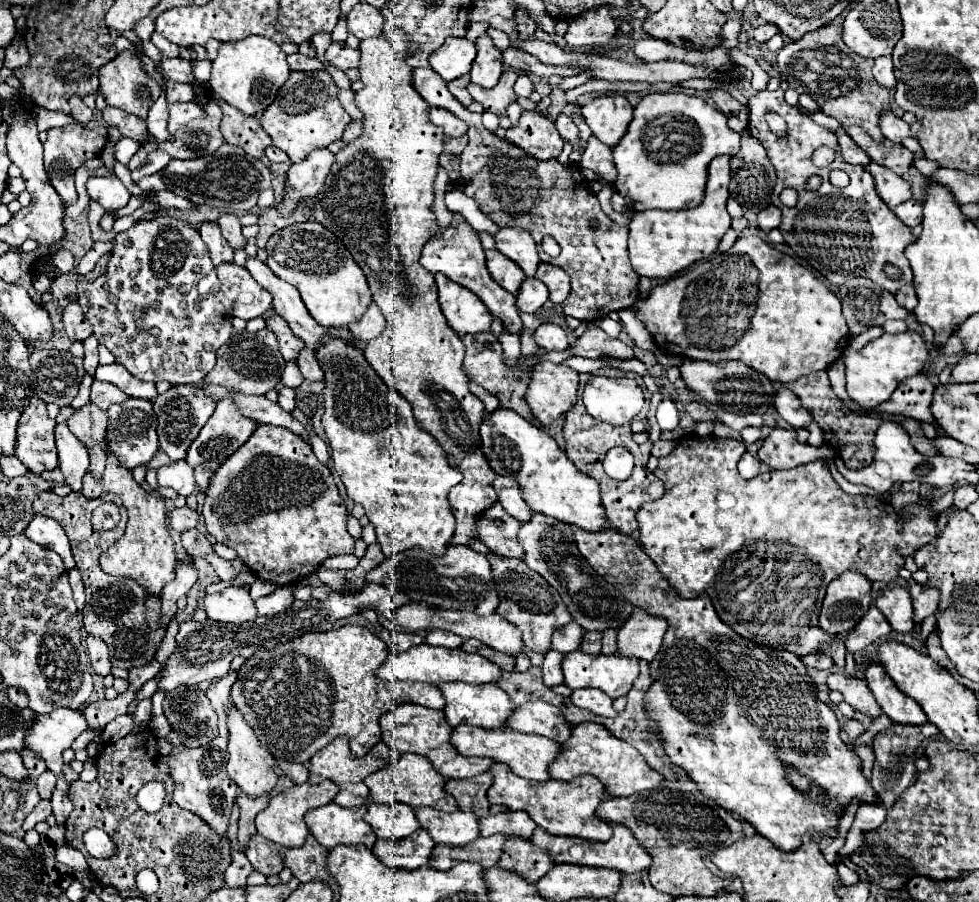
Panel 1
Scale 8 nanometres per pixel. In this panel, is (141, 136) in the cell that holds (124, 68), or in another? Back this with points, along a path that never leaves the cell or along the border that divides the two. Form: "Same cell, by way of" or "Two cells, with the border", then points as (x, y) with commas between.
Two cells, with the border (108, 106), (123, 109), (124, 111), (126, 111), (126, 113), (137, 115), (138, 117), (141, 117), (142, 119), (146, 120)

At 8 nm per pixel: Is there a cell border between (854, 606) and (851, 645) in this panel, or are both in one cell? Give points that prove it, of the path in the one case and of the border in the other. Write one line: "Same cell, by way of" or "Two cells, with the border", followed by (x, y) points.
Two cells, with the border (845, 635), (854, 629), (858, 621), (863, 617), (863, 614), (873, 604)

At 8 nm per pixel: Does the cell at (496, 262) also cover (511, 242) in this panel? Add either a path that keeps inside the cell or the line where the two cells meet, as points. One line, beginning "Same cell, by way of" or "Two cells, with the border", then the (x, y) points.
Two cells, with the border (496, 249), (500, 253), (506, 255), (508, 259), (511, 259), (516, 265), (518, 265), (518, 267), (524, 272), (525, 278)

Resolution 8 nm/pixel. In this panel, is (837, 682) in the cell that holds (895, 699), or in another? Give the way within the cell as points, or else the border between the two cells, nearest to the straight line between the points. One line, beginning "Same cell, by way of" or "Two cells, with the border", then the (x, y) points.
Two cells, with the border (865, 679), (883, 713)

